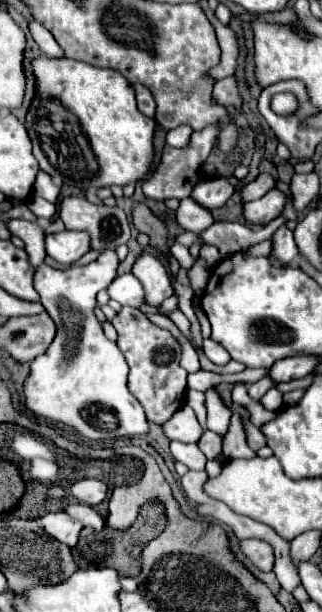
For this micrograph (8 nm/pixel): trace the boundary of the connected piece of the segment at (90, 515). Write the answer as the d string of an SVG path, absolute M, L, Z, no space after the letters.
M67 506L65 512L79 518L85 526L93 526L93 528L101 526L101 516L91 506Z

